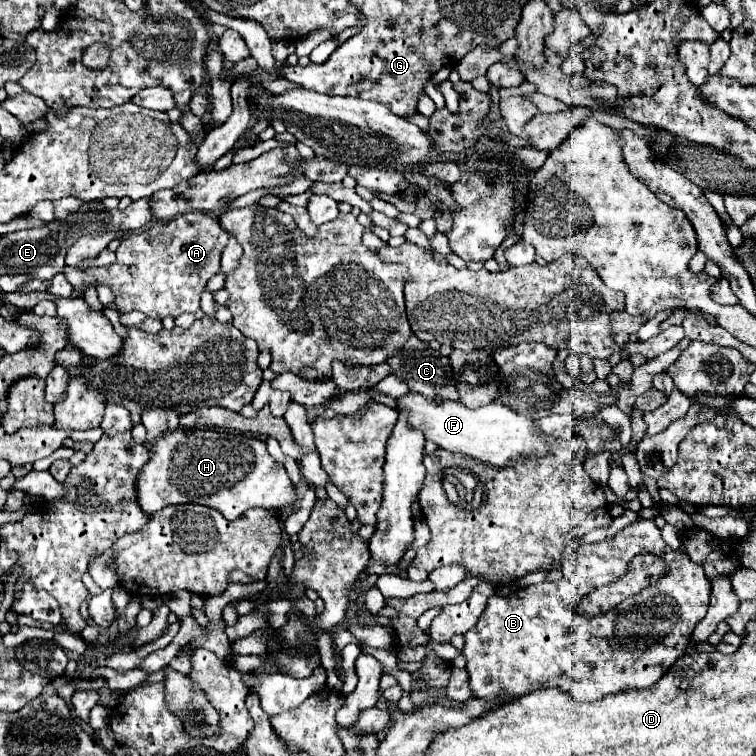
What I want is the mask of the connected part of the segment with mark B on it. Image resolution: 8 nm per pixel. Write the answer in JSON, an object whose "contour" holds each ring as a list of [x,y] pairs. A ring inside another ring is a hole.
{"contour":[[[636,521],[628,529],[620,531],[612,541],[608,539],[602,543],[578,547],[578,565],[570,579],[562,577],[558,581],[542,581],[538,585],[518,589],[508,597],[492,595],[476,627],[464,635],[466,643],[462,653],[468,661],[466,671],[470,673],[470,689],[474,697],[496,701],[502,695],[504,701],[512,701],[542,687],[560,687],[570,697],[574,697],[574,701],[584,703],[602,699],[604,695],[614,693],[622,687],[654,685],[674,665],[674,661],[684,655],[696,623],[706,615],[710,603],[710,581],[706,579],[700,565],[688,561],[688,555],[684,555],[680,549],[672,551],[664,547],[664,551],[660,551],[658,555],[666,559],[670,575],[664,577],[656,587],[644,589],[640,595],[622,601],[616,609],[600,617],[584,617],[576,611],[586,593],[608,583],[612,575],[622,575],[626,571],[626,563],[636,555],[636,549],[640,545],[654,547],[654,535],[644,535],[642,531],[648,531],[644,527],[644,521]]]}

